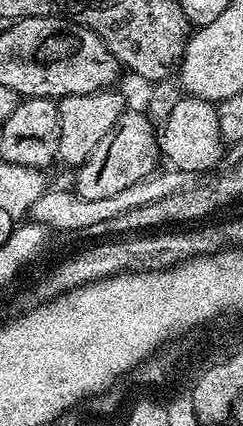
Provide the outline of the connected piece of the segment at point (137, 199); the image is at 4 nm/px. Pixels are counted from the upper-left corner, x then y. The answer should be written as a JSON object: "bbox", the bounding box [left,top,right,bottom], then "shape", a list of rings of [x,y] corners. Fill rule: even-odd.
{"bbox":[30,167,193,233],"shape":[[[164,167],[153,173],[151,177],[144,177],[138,183],[126,187],[126,191],[118,191],[118,195],[109,195],[107,199],[82,199],[71,188],[49,188],[34,203],[30,210],[30,217],[35,224],[43,225],[49,231],[69,229],[72,233],[80,233],[88,227],[94,226],[94,223],[105,222],[108,219],[114,219],[115,216],[122,215],[123,212],[130,211],[132,208],[155,203],[167,196],[174,195],[175,192],[182,192],[183,189],[190,188],[193,184],[193,174]]]}

